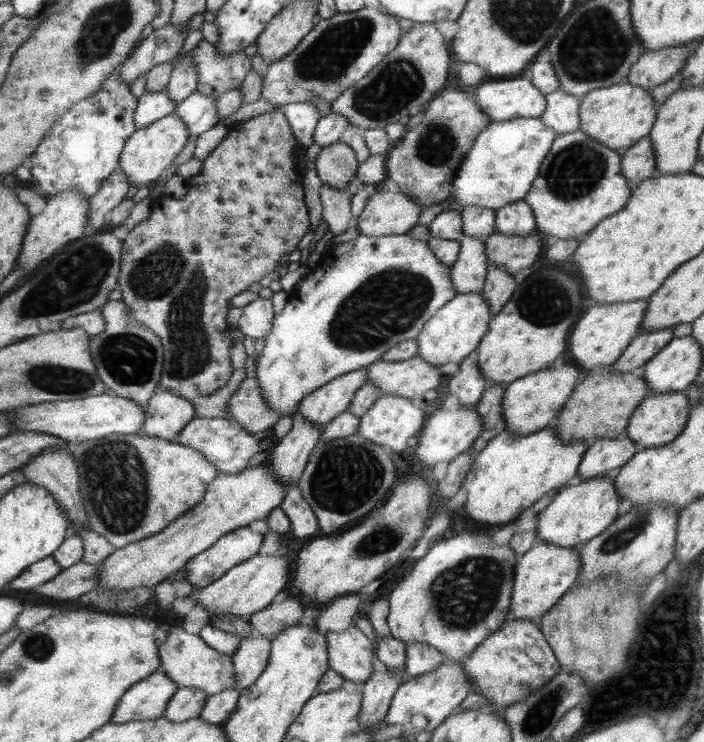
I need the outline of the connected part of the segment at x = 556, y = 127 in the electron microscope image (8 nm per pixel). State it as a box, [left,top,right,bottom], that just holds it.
[541,89,580,135]

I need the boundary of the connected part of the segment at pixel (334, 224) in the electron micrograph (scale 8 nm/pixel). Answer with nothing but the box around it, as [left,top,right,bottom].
[319,183,354,235]

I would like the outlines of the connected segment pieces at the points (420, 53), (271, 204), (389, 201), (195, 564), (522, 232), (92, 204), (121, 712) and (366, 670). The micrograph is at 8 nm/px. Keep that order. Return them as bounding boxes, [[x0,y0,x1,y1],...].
[[332,22,450,131],[118,107,311,399],[355,187,422,236],[184,526,263,589],[495,198,536,236],[86,168,130,234],[111,670,178,724],[318,624,374,692]]

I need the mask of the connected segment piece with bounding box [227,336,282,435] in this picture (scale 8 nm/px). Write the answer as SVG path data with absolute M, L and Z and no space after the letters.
M245 336L243 345L248 355L242 372L244 379L241 379L240 386L227 402L227 418L241 424L246 432L255 435L272 427L282 414L274 412L267 405L265 398L262 398L256 378L255 340Z

